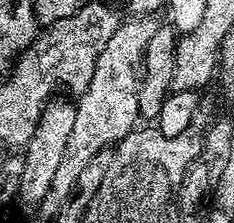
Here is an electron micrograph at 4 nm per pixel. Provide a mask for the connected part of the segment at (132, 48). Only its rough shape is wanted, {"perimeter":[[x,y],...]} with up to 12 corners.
{"perimeter":[[152,16],[125,17],[76,102],[51,193],[67,199],[82,168],[141,121]]}

